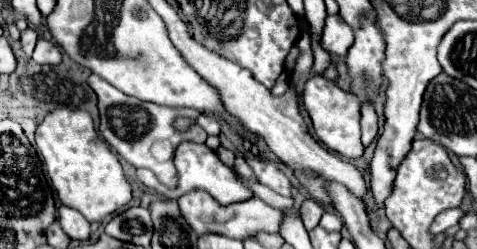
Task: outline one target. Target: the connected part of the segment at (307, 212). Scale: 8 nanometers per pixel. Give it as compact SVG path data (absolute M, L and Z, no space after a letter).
M312 198L304 200L304 204L300 208L300 216L302 216L302 222L304 222L306 230L312 230L320 222L322 214L324 214L324 208L316 200L312 200Z

